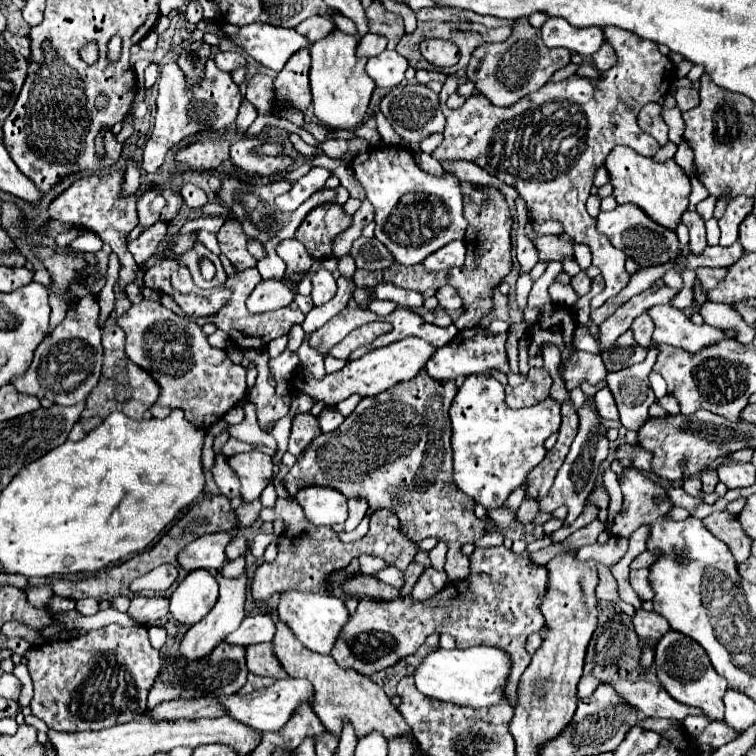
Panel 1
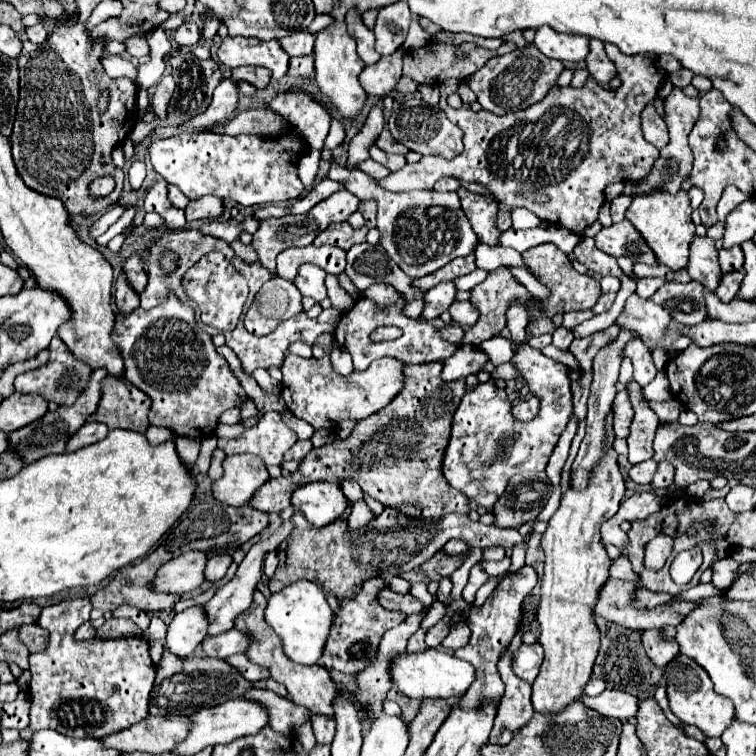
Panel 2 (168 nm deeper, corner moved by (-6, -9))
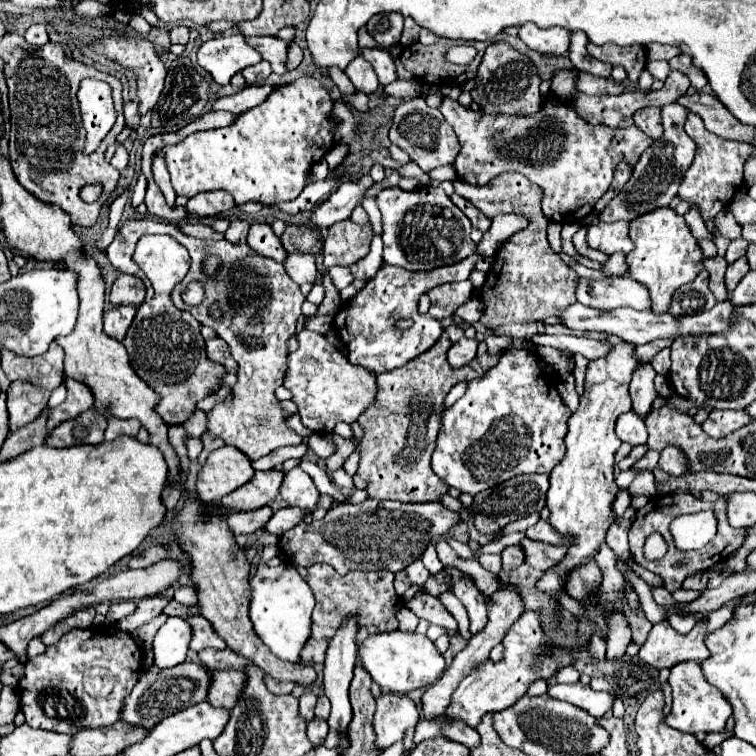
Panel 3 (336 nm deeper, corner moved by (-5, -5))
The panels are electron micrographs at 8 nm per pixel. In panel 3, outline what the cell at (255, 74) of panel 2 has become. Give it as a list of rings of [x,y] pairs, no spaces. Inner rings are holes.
[[[261,61],[257,65],[251,65],[251,67],[243,69],[241,73],[243,73],[247,85],[255,85],[255,83],[265,81],[271,75],[271,65],[267,65],[267,61]]]

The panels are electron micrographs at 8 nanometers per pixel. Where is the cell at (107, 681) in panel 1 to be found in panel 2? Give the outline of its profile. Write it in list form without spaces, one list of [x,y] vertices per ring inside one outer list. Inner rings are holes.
[[[68,599],[58,605],[50,605],[50,607],[42,609],[38,625],[50,631],[50,645],[46,651],[30,655],[30,671],[32,671],[30,727],[34,731],[54,729],[54,731],[58,731],[66,737],[72,737],[72,739],[86,739],[86,737],[102,739],[110,733],[118,733],[122,729],[128,729],[130,725],[136,725],[148,717],[150,691],[152,691],[154,679],[156,679],[156,665],[150,659],[148,641],[142,637],[76,641],[74,631],[82,623],[90,621],[90,611],[92,611],[92,605],[88,599]]]

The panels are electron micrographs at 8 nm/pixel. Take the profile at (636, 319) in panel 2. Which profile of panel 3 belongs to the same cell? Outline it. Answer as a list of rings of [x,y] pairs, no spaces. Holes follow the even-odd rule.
[[[579,277],[575,297],[579,303],[593,309],[617,309],[631,307],[637,311],[649,311],[651,301],[647,289],[629,277],[609,277],[609,279],[587,279]]]

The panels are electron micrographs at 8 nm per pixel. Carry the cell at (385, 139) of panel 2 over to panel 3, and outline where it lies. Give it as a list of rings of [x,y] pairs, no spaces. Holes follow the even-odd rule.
[[[357,91],[355,95],[343,95],[343,101],[349,101],[357,111],[367,111],[367,95],[363,91]]]

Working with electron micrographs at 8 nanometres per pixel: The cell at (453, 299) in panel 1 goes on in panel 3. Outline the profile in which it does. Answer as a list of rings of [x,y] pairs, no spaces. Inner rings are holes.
[[[469,299],[463,305],[459,305],[455,315],[461,317],[465,323],[475,323],[481,319],[483,311],[485,311],[485,303],[481,299]]]

